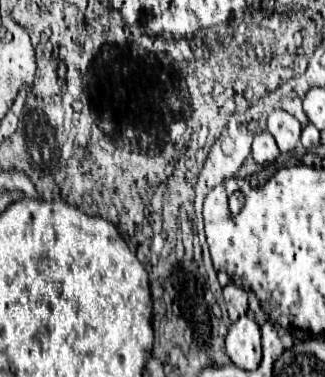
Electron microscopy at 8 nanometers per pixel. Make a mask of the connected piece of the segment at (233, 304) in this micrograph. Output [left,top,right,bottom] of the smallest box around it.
[223,284,247,322]

